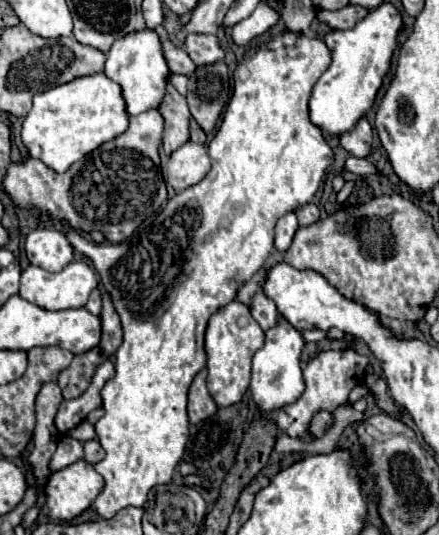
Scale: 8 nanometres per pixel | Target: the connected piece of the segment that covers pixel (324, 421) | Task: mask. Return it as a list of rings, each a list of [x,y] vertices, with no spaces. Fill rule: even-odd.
[[[319,412],[313,420],[311,420],[311,428],[309,432],[317,438],[321,438],[321,434],[325,434],[325,430],[329,430],[329,426],[333,424],[333,414],[331,412]]]

